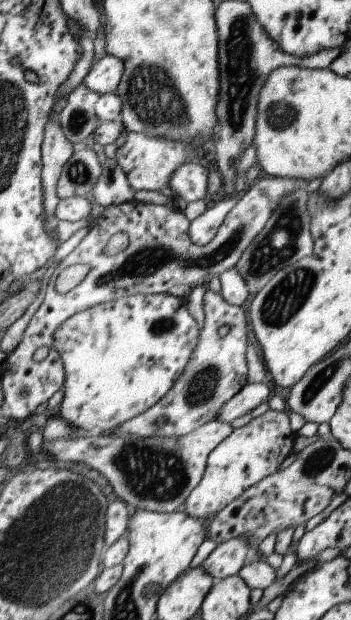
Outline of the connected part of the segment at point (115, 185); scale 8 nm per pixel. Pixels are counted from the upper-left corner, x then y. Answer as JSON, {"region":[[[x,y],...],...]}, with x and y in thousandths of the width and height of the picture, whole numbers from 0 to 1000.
{"region":[[[299,253],[296,263],[285,268],[282,285],[259,305],[271,327],[299,335],[316,331],[373,327],[382,323],[382,313],[382,306],[373,305],[333,260]]]}

